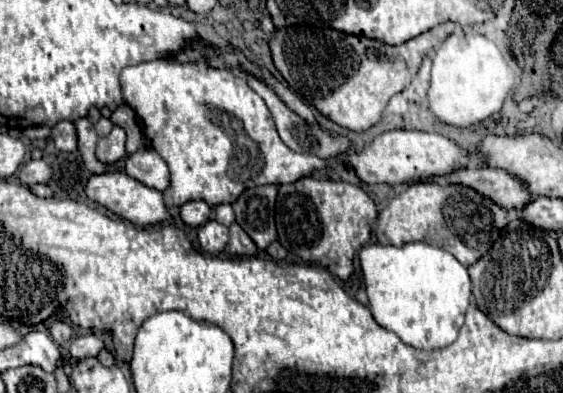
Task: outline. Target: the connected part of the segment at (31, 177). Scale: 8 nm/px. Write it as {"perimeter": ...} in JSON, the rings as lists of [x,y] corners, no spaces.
{"perimeter":[[[30,160],[26,164],[20,166],[18,170],[18,178],[22,184],[30,186],[30,184],[46,184],[52,176],[52,168],[44,162],[44,160]]]}

